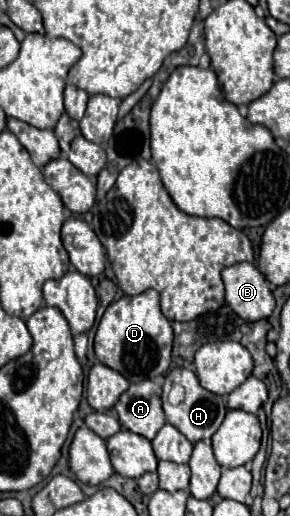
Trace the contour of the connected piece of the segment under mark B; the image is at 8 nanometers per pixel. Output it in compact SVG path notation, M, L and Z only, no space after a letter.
M236 263L222 271L226 303L244 321L260 321L272 315L274 295L264 275L252 263Z

